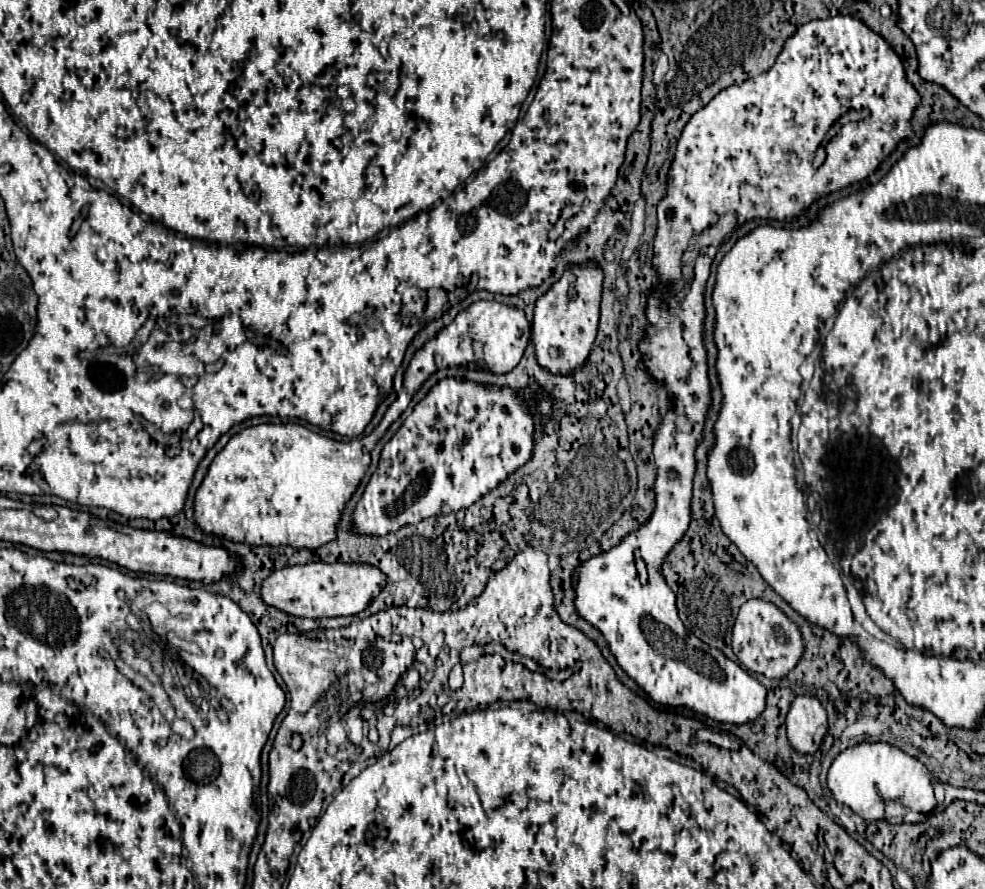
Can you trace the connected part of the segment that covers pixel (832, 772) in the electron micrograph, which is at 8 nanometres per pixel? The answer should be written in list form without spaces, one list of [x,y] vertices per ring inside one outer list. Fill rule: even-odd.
[[[863,742],[843,750],[829,768],[827,786],[837,802],[847,804],[865,820],[883,820],[885,804],[889,800],[899,800],[907,808],[907,814],[901,816],[901,822],[921,822],[923,818],[941,812],[947,806],[947,802],[943,806],[937,802],[929,770],[923,768],[923,764],[915,758],[909,758],[905,752],[885,742]]]

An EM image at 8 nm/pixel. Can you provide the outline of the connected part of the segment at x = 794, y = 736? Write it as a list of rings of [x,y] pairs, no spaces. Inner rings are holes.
[[[799,696],[791,704],[791,710],[787,714],[787,738],[795,752],[799,754],[813,754],[819,748],[819,742],[815,742],[815,732],[819,728],[827,728],[827,712],[821,706],[821,702],[815,696]]]

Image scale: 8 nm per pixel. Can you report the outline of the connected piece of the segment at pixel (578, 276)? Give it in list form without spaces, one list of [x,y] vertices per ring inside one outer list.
[[[587,260],[585,264],[569,266],[563,276],[537,300],[533,318],[533,344],[537,352],[537,362],[559,374],[569,374],[579,368],[597,336],[599,322],[599,302],[601,302],[603,270],[597,260]]]

